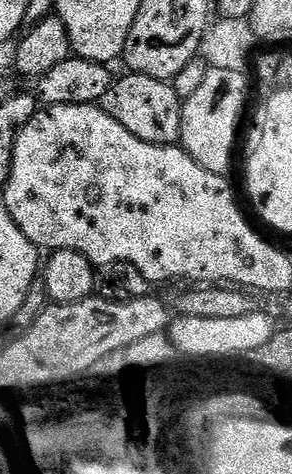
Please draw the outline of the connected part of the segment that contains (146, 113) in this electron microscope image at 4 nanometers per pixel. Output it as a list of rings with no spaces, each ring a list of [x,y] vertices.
[[[124,72],[124,77],[114,82],[102,97],[102,104],[108,113],[117,118],[133,135],[143,141],[158,145],[174,145],[181,135],[181,119],[183,118],[183,101],[181,93],[174,89],[171,81],[162,81],[153,75]]]

